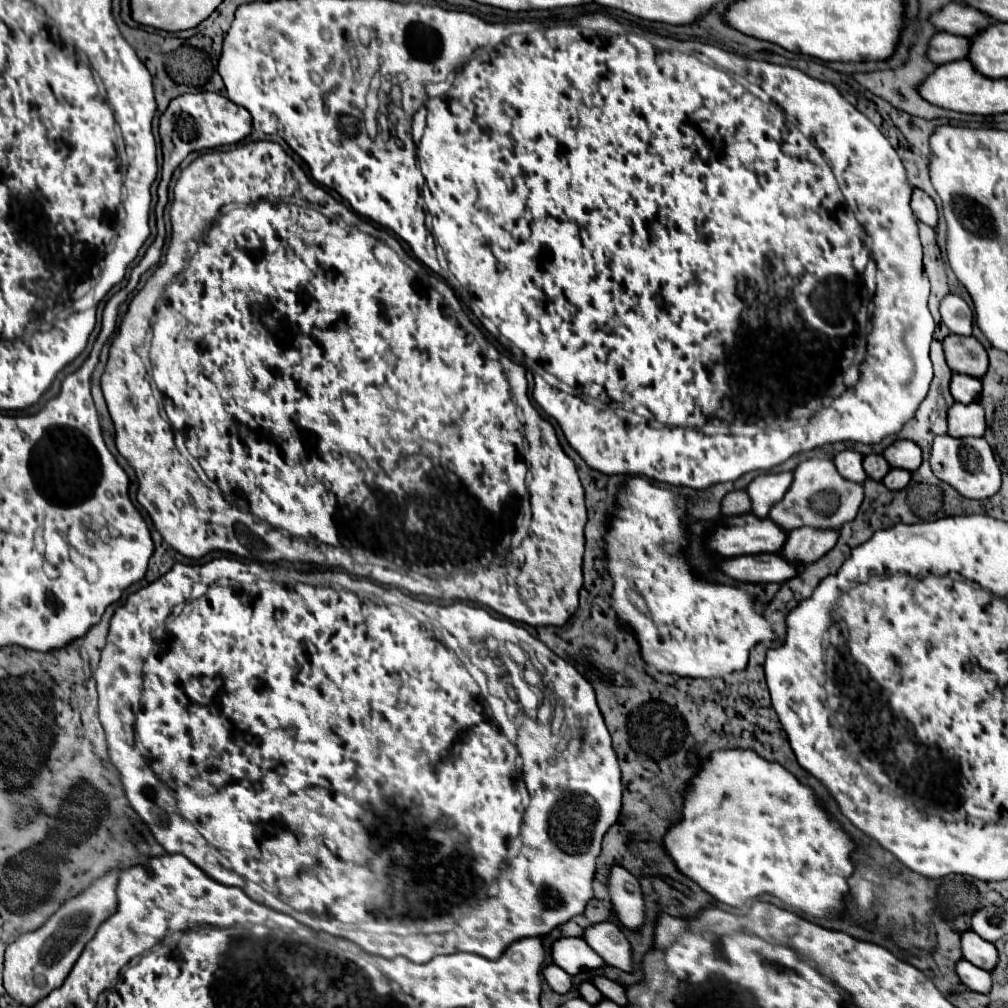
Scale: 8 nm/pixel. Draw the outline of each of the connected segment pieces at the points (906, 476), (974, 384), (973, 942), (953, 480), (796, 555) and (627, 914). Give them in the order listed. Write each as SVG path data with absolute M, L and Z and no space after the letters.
M892 468L882 482L884 482L884 486L888 486L890 490L902 490L902 488L908 484L908 480L910 480L910 472Z
M954 374L950 390L952 390L952 396L954 396L956 402L972 404L980 398L982 382L978 378L972 378L972 376L966 376L966 374Z
M966 930L962 934L962 954L968 962L972 962L974 966L988 970L988 972L994 970L994 966L998 964L996 946L986 942L984 938L980 938L974 930Z
M948 434L936 436L930 454L930 468L938 480L950 484L964 498L974 498L974 500L990 498L1000 490L1002 484L1000 468L994 460L990 444L984 438L952 438Z
M798 528L788 532L788 540L782 548L782 556L788 560L802 560L806 566L822 558L834 542L838 542L838 530L814 530L814 528Z
M614 866L608 878L608 890L612 896L612 910L616 920L626 930L640 930L646 916L646 906L638 880L622 866Z

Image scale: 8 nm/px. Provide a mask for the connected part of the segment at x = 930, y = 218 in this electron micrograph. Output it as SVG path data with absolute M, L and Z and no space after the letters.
M914 188L910 206L912 206L912 212L916 214L916 218L920 222L924 222L930 228L936 228L938 226L938 210L936 210L936 204L934 204L934 200L926 192Z

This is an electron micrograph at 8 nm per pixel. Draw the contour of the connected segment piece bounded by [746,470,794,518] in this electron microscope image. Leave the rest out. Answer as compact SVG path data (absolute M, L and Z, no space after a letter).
M792 470L780 474L762 474L748 484L746 492L750 494L752 500L752 512L758 518L766 518L770 506L784 498L786 490L792 484L792 476L794 476Z

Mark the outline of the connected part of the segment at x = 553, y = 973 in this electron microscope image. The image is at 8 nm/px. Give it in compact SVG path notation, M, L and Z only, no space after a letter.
M550 964L546 970L544 970L544 978L546 982L550 984L550 988L558 994L566 994L570 988L572 988L572 976L566 974L562 968L558 968L556 964Z

